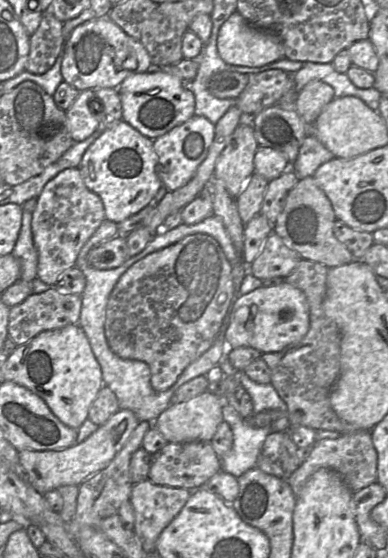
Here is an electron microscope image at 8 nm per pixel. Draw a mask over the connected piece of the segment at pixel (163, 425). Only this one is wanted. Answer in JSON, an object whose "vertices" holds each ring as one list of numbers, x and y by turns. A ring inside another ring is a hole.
{"vertices":[[208,390,188,401,169,405,153,426,167,442,210,442,219,424,224,421,224,397]]}

